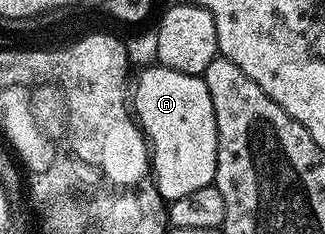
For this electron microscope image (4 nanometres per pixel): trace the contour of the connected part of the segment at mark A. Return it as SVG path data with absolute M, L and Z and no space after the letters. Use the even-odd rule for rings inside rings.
M153 63L137 77L137 86L131 89L131 109L143 130L151 150L151 172L157 183L159 195L166 202L180 199L199 187L214 184L217 179L217 124L211 95L207 91L204 76L187 75L183 71L168 69L160 63Z

